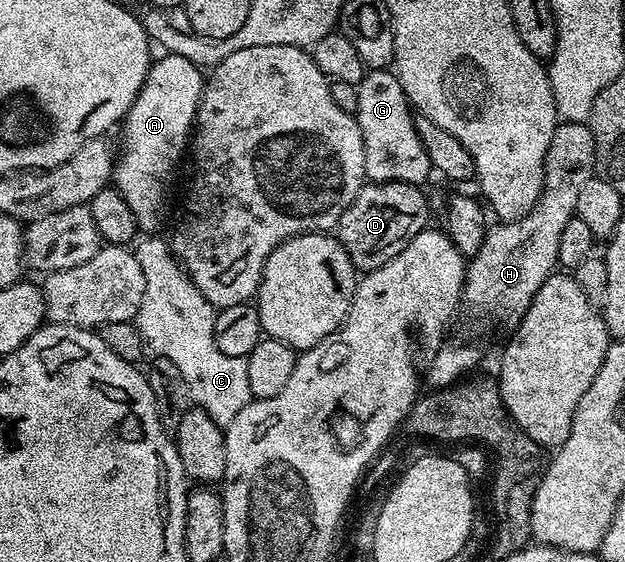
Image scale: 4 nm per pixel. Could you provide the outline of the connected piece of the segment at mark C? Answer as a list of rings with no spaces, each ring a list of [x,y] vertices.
[[[161,237],[142,238],[135,247],[145,282],[143,305],[139,305],[135,320],[136,329],[154,356],[171,361],[171,365],[183,373],[183,381],[187,381],[189,386],[190,400],[224,429],[235,421],[239,409],[253,399],[247,381],[247,358],[236,359],[219,353],[219,345],[215,345],[217,316],[214,307],[190,281],[189,274],[173,254],[172,246],[157,238]]]

